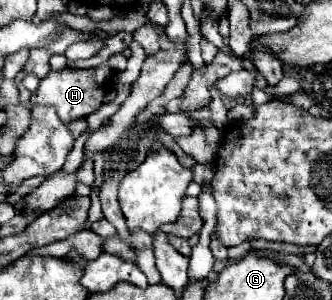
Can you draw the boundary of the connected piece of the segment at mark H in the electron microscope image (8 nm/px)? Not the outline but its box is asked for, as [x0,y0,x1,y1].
[31,64,113,124]

